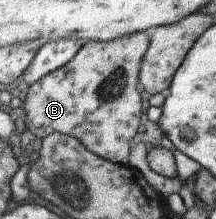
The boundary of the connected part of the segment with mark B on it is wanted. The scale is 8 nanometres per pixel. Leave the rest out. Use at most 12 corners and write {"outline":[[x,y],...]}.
{"outline":[[145,32],[30,86],[27,130],[131,166]]}

